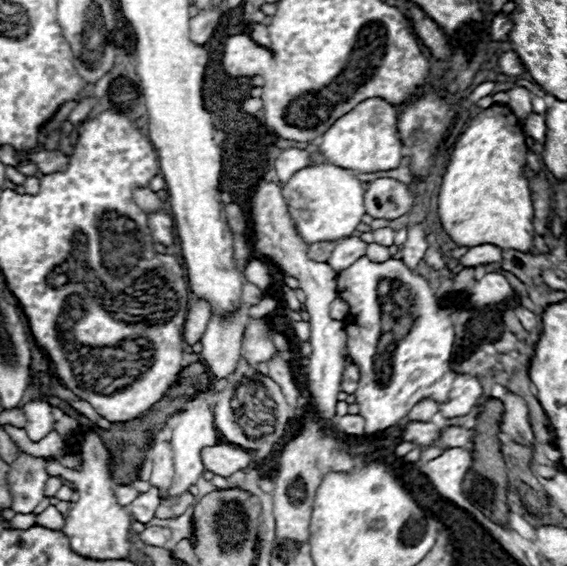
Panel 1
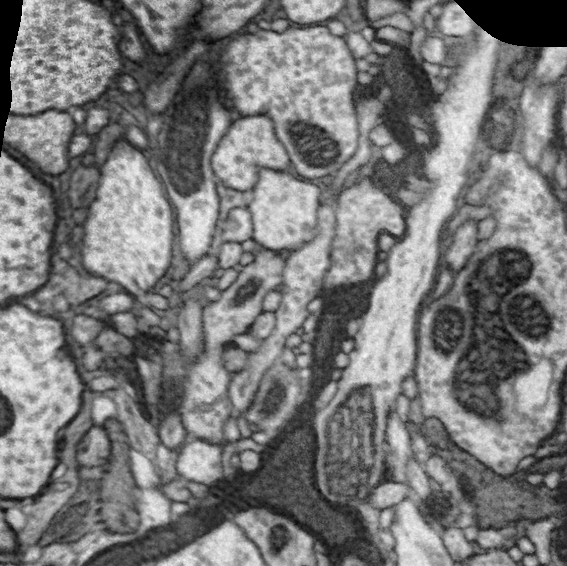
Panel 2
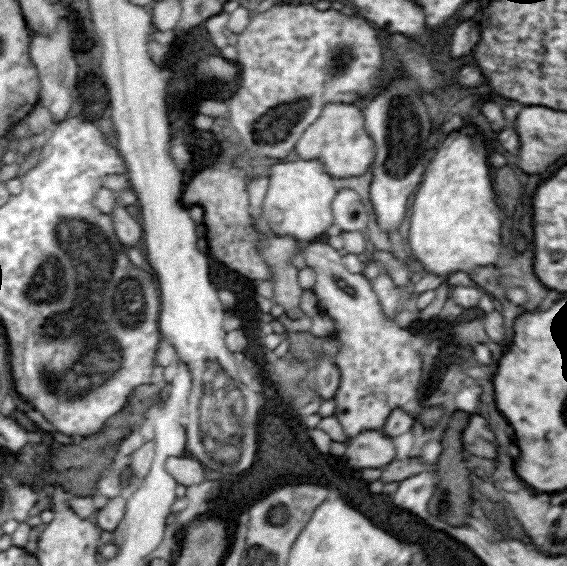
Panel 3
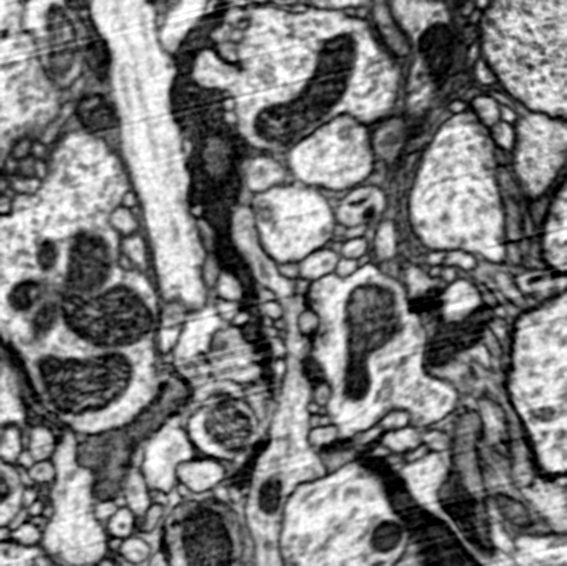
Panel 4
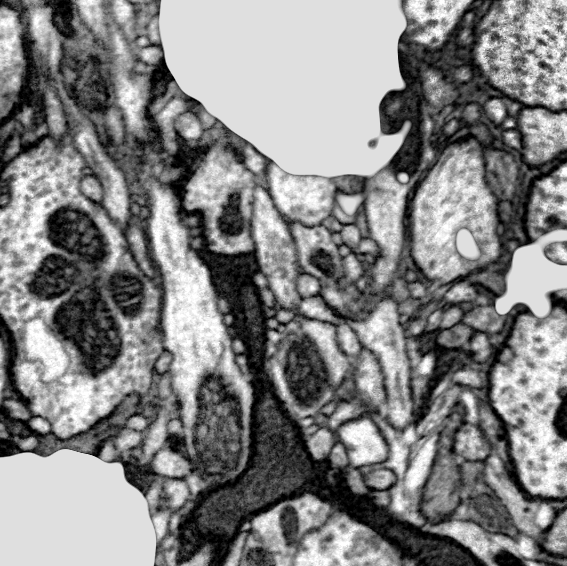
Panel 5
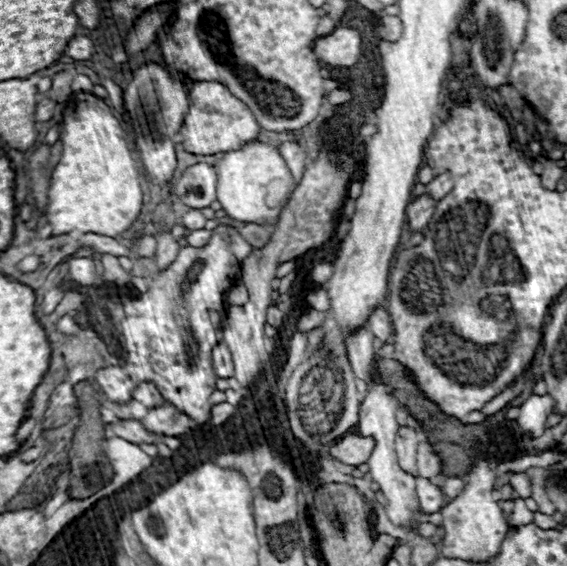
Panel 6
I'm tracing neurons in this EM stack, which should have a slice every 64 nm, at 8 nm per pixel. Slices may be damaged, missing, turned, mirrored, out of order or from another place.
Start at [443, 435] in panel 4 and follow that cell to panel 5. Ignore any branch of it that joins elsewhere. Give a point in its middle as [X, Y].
[379, 480]

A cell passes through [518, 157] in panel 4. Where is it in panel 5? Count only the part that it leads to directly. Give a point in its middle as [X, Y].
[545, 134]

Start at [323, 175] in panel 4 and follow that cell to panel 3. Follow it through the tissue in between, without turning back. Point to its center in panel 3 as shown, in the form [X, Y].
[338, 139]

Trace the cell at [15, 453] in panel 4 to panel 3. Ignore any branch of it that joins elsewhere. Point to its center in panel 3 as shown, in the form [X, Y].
[17, 436]

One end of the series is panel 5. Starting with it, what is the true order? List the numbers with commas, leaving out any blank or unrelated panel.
5, 2, 3, 6, 1, 4

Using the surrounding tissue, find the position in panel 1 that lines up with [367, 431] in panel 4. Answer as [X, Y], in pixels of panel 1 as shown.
[394, 418]

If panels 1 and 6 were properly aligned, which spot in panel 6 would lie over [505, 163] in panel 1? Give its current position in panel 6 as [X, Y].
[76, 145]

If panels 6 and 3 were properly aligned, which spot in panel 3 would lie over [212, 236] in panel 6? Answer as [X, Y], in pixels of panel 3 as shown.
[337, 262]

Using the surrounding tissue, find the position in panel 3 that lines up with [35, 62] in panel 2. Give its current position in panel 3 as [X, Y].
[559, 59]

